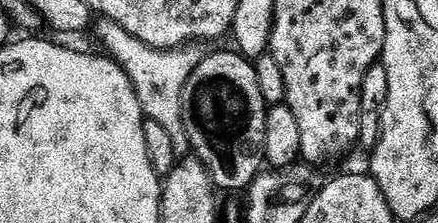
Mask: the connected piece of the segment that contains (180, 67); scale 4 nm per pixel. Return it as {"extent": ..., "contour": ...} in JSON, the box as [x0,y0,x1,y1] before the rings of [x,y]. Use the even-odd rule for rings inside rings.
{"extent":[92,17,205,156],"contour":[[[99,17],[92,26],[93,37],[97,40],[97,43],[102,44],[101,49],[109,56],[116,59],[116,62],[126,71],[130,76],[131,82],[135,84],[135,95],[138,96],[140,107],[142,108],[145,117],[147,119],[157,120],[158,124],[168,132],[174,150],[178,156],[185,155],[188,149],[188,137],[185,136],[184,120],[181,116],[181,96],[184,91],[184,86],[190,78],[190,73],[199,69],[202,59],[205,56],[205,49],[198,44],[189,44],[187,46],[180,47],[179,50],[167,51],[167,50],[155,50],[152,47],[142,44],[134,36],[130,36],[125,29],[116,24],[109,18]]]}

